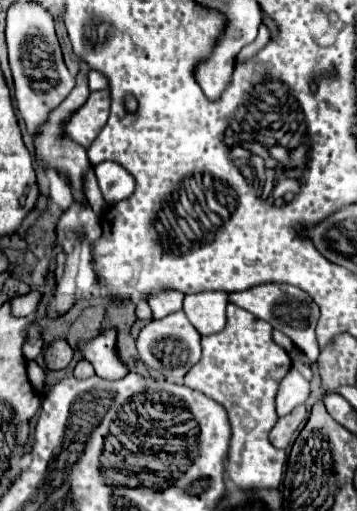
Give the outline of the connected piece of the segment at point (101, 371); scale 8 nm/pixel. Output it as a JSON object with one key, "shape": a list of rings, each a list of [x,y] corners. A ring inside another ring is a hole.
{"shape":[[[105,331],[97,335],[93,341],[79,343],[81,357],[93,363],[95,373],[103,379],[121,379],[129,373],[129,369],[119,361],[115,349],[115,331]]]}

